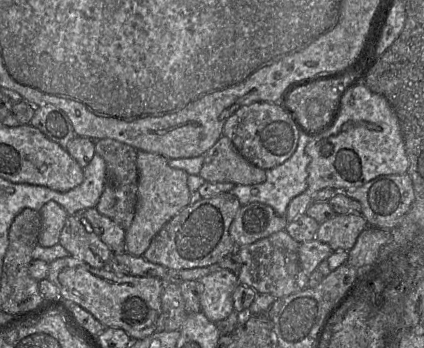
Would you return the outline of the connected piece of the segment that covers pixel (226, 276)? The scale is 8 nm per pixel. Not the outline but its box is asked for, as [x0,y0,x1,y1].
[199,268,239,322]

